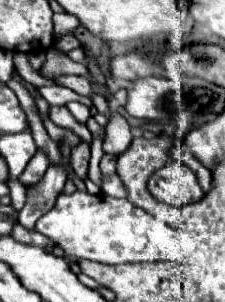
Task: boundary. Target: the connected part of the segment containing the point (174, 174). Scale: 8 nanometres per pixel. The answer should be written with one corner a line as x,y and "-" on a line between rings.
172,160
168,162
168,166
156,170
148,178
146,188
154,196
154,200
174,208
198,202
204,196
196,172
178,160

